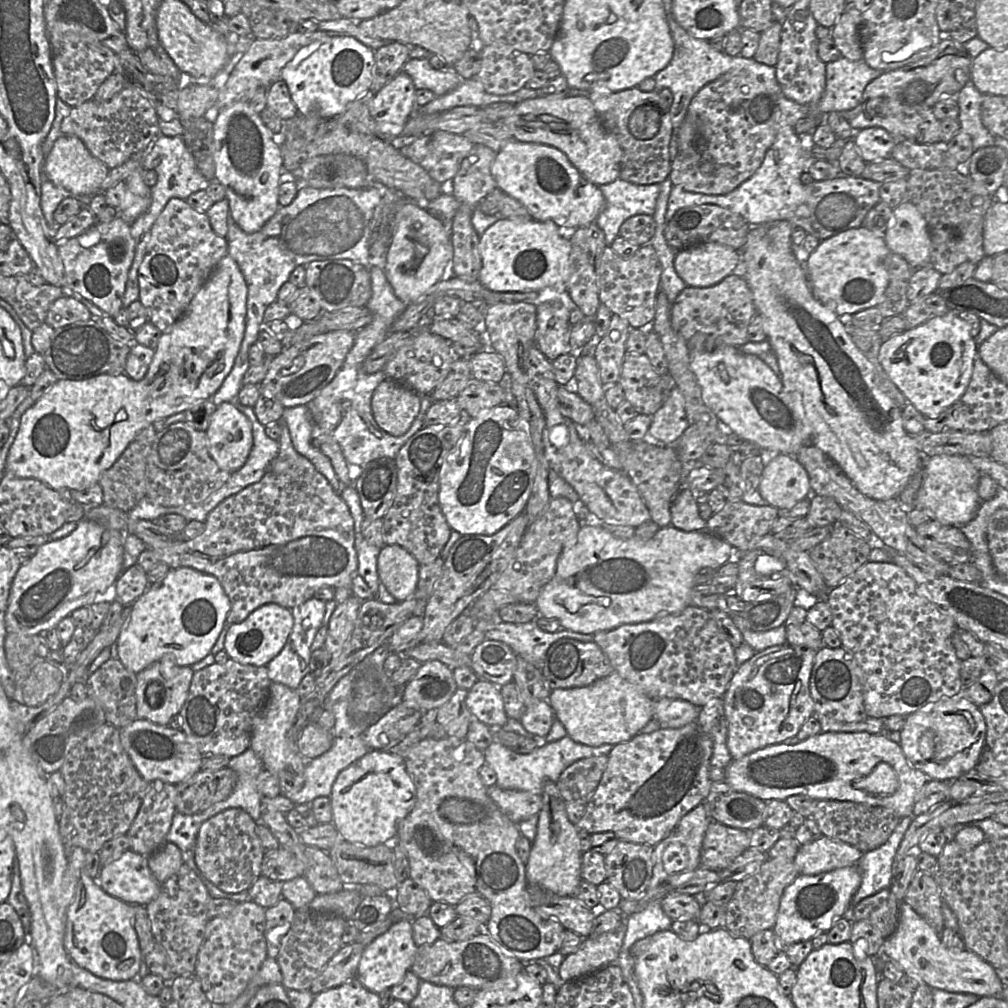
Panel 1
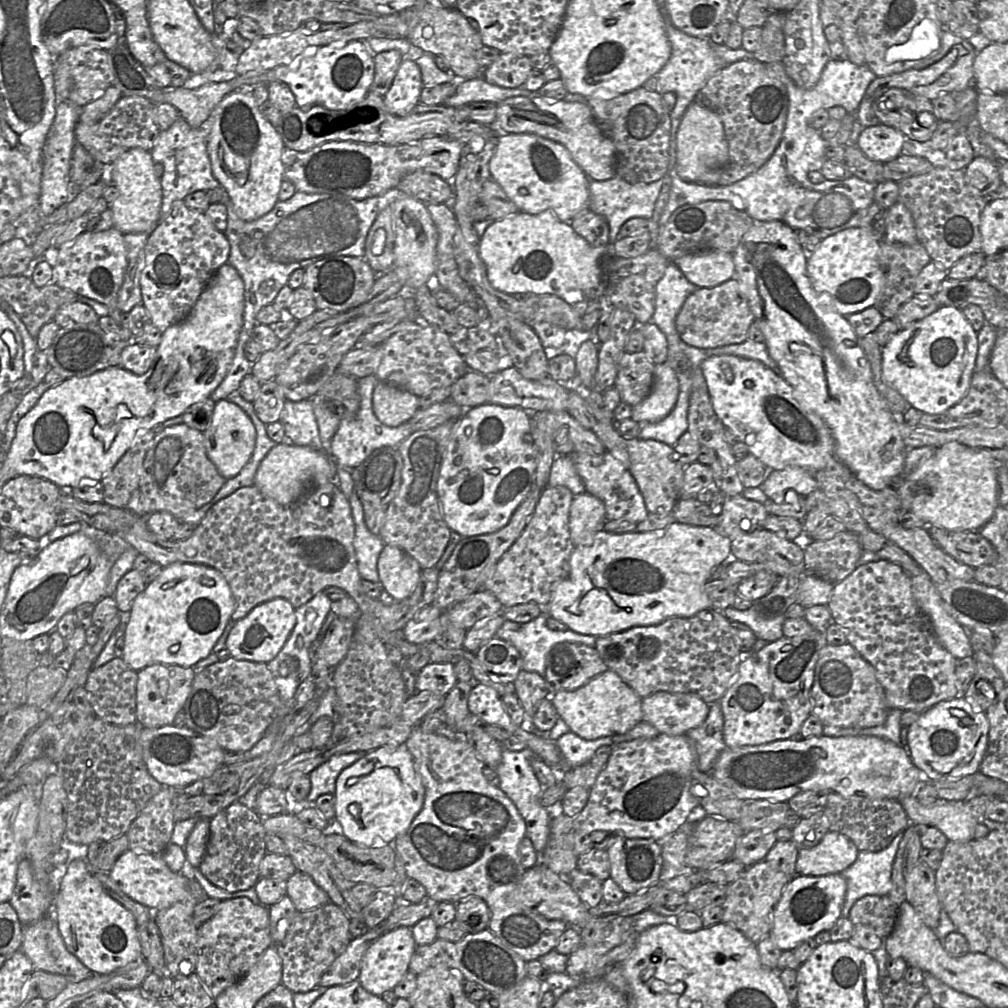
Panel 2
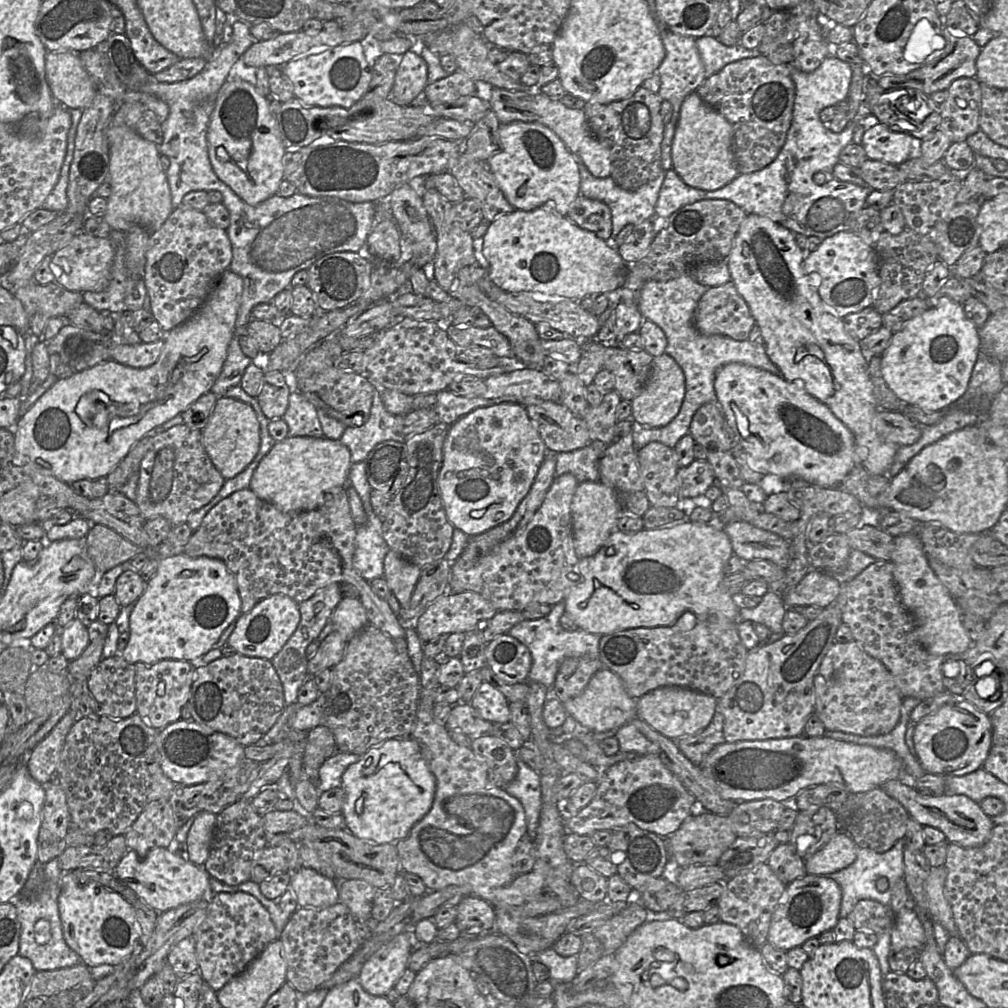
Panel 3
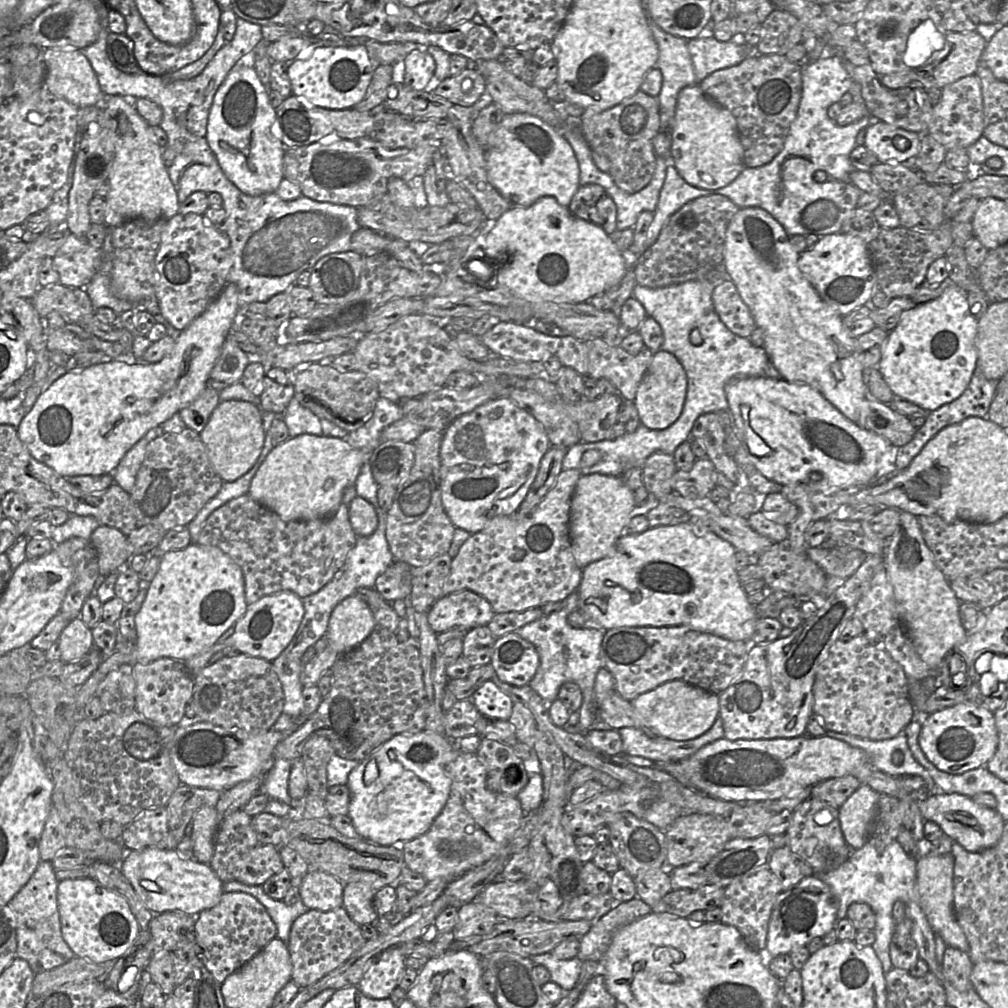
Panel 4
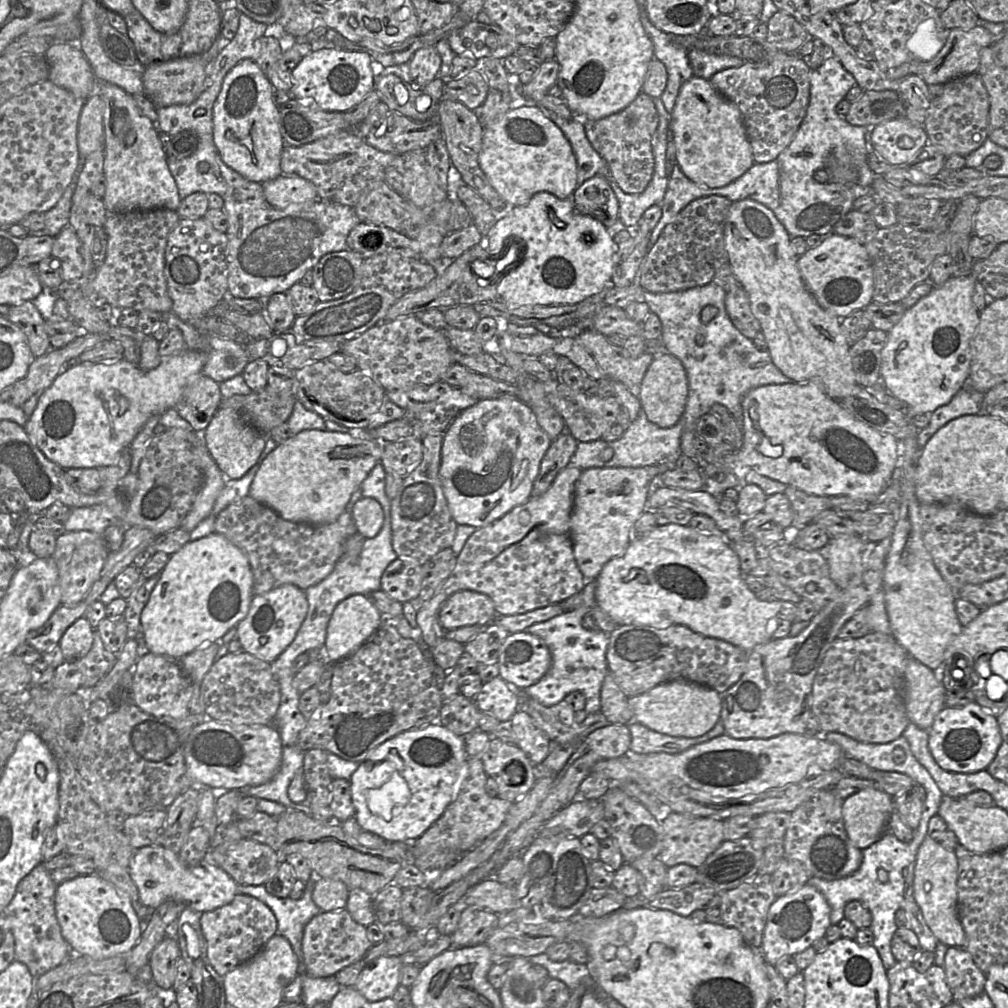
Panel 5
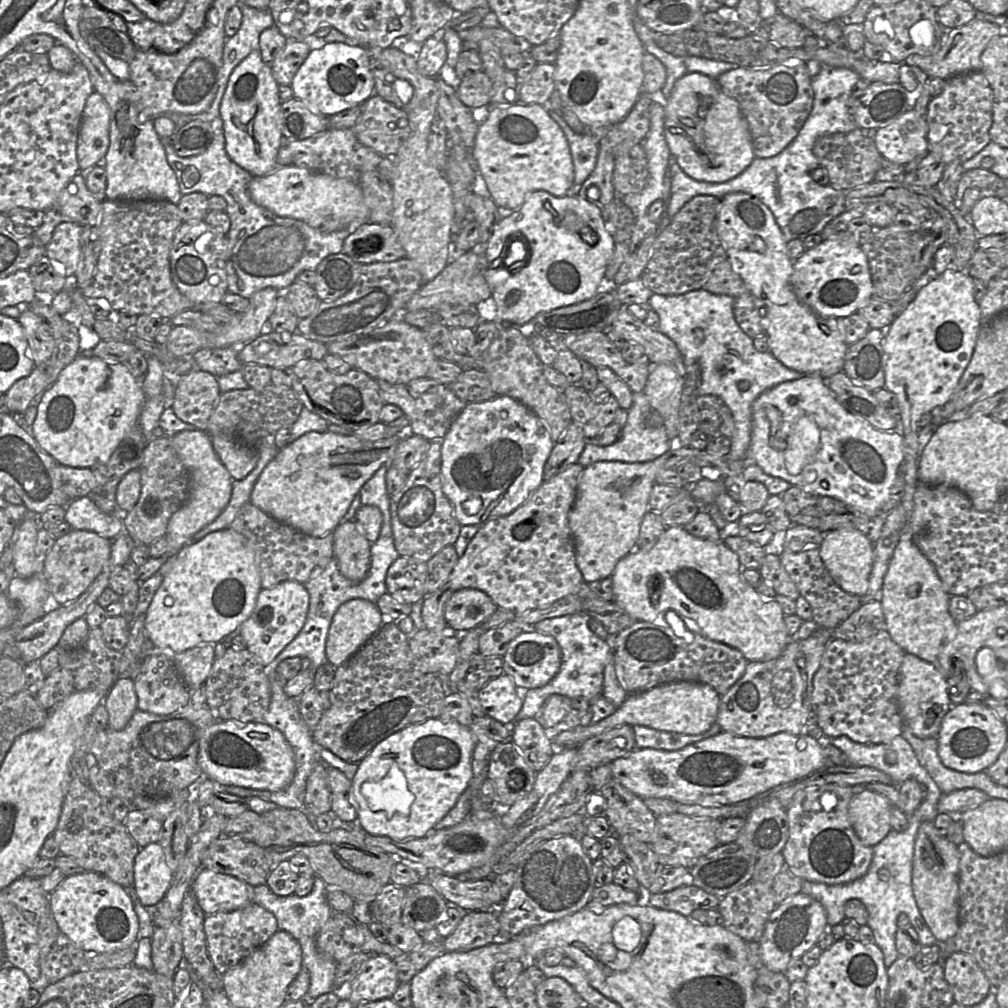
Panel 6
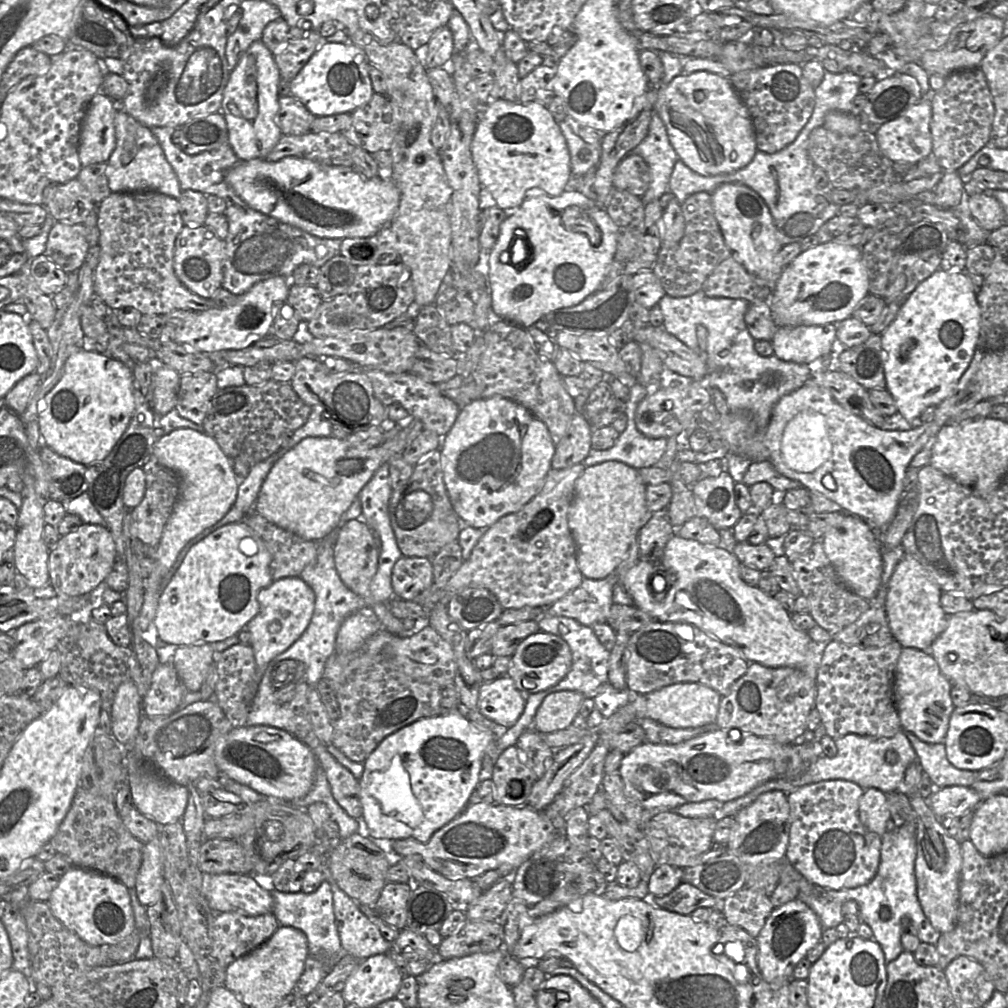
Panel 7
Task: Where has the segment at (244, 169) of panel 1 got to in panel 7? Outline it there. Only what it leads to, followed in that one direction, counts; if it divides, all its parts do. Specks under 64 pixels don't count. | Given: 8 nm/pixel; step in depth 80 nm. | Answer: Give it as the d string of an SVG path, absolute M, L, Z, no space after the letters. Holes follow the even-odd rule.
M262 40L252 43L230 74L221 113L227 124L229 144L240 161L266 159L282 136L277 124L280 79L274 54Z

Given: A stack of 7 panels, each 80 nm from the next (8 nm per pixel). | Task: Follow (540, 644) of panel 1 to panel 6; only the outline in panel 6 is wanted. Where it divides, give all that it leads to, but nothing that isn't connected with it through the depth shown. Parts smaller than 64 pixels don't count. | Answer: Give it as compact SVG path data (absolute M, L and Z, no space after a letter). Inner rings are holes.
M583 612L542 620L531 628L535 631L551 635L561 649L561 667L559 672L546 685L524 690L523 706L516 716L516 721L524 718L536 718L543 704L553 694L570 699L584 697L591 701L602 694L604 669L611 653L611 641L604 640L593 633L588 627L590 616Z

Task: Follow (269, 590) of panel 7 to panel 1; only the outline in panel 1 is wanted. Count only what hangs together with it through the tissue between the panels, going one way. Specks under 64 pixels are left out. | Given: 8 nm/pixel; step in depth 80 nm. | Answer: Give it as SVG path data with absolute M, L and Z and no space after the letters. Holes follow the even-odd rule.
M276 603L264 604L250 613L244 621L230 624L224 642L224 650L231 659L241 664L267 666L283 649L293 625L291 609Z

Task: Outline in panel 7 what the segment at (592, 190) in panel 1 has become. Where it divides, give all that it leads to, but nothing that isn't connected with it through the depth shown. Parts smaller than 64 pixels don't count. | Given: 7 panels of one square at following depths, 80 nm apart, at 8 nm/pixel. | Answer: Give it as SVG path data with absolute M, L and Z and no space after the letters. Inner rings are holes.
M504 99L490 102L478 122L471 152L481 187L491 193L496 206L502 210L520 207L526 197L533 196L533 188L542 189L549 196L559 196L565 191L571 176L570 154L560 127L547 107L536 102L510 102Z

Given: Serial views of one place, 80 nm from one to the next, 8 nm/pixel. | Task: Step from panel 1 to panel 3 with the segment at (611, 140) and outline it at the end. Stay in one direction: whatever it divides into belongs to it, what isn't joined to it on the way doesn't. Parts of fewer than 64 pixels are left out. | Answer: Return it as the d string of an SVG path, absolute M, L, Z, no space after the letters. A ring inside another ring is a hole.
M498 87L492 89L490 106L500 124L522 121L538 122L547 126L562 140L573 156L581 159L594 177L606 178L611 175L610 151L593 135L584 110L568 108L561 101L551 99L541 92L529 92L529 89L512 92Z

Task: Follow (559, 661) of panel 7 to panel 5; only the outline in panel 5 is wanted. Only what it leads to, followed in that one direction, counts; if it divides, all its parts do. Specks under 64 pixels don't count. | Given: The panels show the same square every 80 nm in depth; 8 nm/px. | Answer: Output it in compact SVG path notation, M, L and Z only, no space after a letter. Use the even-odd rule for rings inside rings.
M527 631L511 633L499 650L499 676L521 690L537 683L551 667L545 642Z

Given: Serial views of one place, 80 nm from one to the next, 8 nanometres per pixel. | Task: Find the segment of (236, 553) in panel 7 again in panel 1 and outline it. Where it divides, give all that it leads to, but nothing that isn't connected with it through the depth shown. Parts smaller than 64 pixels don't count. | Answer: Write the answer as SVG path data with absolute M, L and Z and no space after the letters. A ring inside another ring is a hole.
M190 567L172 568L161 581L148 585L147 590L132 604L127 624L116 641L118 659L135 674L167 654L173 655L175 663L180 667L192 666L210 654L227 624L226 619L230 609L230 599L215 576Z

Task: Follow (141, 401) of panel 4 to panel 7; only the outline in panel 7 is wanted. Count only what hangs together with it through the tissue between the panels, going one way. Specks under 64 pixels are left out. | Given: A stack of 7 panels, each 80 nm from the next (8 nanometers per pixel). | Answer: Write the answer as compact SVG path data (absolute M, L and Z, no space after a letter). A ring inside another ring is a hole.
M83 348L74 351L66 361L61 379L42 400L42 410L37 418L42 444L86 466L104 460L130 424L135 410L135 389L132 369L125 363Z

